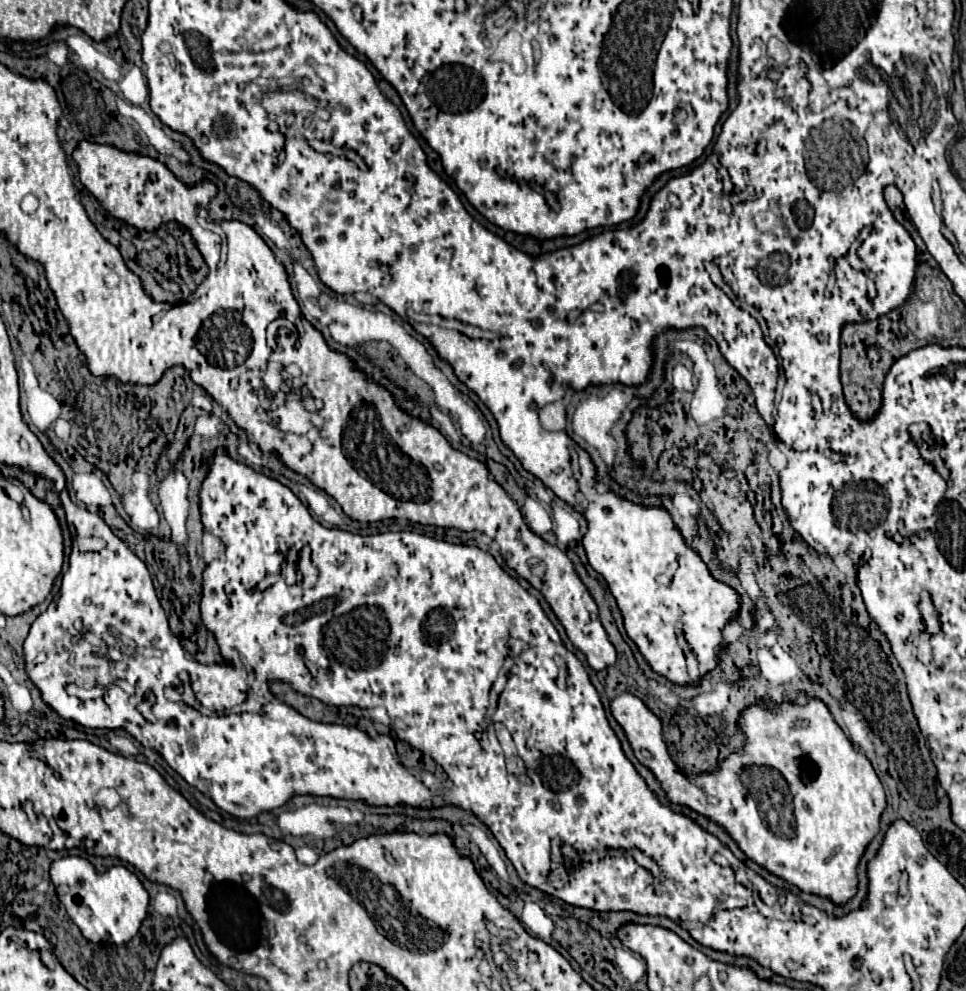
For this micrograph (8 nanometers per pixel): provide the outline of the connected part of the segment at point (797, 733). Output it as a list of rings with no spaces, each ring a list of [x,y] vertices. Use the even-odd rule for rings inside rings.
[[[624,692],[612,700],[610,710],[616,722],[624,728],[636,760],[654,772],[654,776],[658,778],[670,802],[686,806],[694,812],[700,812],[704,818],[722,826],[752,862],[766,868],[770,874],[786,880],[788,884],[800,888],[802,892],[828,898],[838,906],[844,906],[850,898],[856,896],[858,864],[868,844],[880,832],[880,818],[886,810],[886,794],[870,760],[858,750],[854,750],[854,746],[848,742],[848,738],[844,736],[844,732],[840,730],[840,726],[834,722],[828,708],[820,700],[812,700],[806,706],[782,704],[780,708],[774,708],[774,710],[766,708],[764,704],[748,708],[740,720],[740,726],[746,734],[746,746],[742,748],[740,754],[728,756],[722,762],[722,768],[718,772],[706,774],[706,776],[686,776],[678,770],[672,758],[668,758],[660,720],[646,708],[646,704],[638,696]],[[750,766],[776,768],[788,782],[790,792],[796,796],[796,832],[792,840],[774,836],[766,828],[762,818],[758,816],[758,804],[748,792],[748,786],[744,784],[744,778],[748,778]]]

